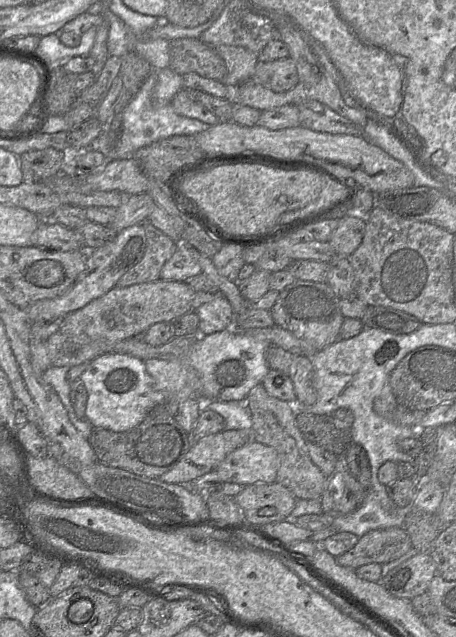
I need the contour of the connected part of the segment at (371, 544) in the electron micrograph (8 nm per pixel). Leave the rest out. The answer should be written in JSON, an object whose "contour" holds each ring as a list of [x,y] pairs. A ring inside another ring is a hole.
{"contour":[[[403,527],[372,530],[359,537],[357,544],[336,557],[338,564],[356,569],[369,563],[388,563],[412,548],[411,539]]]}

